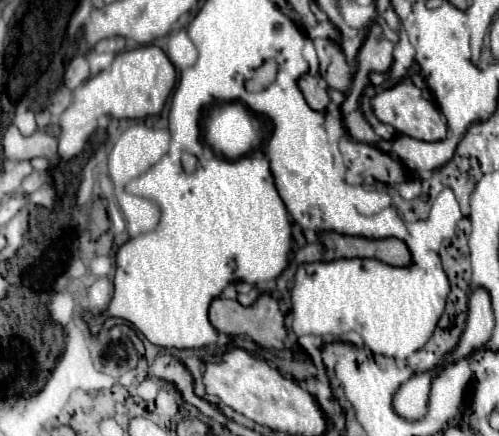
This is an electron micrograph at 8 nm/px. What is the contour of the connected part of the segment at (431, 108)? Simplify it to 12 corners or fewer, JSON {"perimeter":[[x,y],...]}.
{"perimeter":[[412,81],[374,95],[374,115],[418,141],[446,137],[446,119]]}

